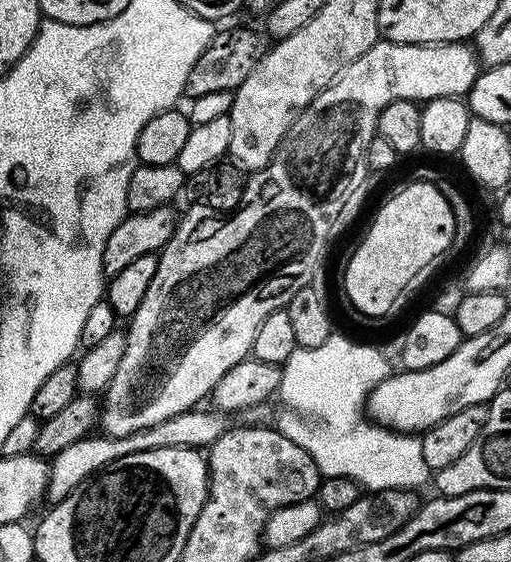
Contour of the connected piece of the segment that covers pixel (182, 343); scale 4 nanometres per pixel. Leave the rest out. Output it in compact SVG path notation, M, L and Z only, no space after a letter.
M379 40L375 46L369 48L369 52L362 54L353 64L349 64L339 73L338 78L325 87L317 97L297 116L297 120L289 128L289 132L283 137L279 150L270 164L263 170L256 170L246 179L243 187L243 200L234 210L224 213L222 210L205 208L204 206L193 206L186 211L184 218L178 219L173 236L167 245L159 251L159 263L157 272L153 276L149 288L145 291L145 300L141 300L141 308L132 314L125 333L127 343L125 344L125 356L121 356L121 364L117 364L117 372L113 372L113 380L109 380L107 389L101 394L101 409L99 412L98 429L106 437L116 438L117 436L129 436L133 432L141 432L145 428L153 428L153 424L161 424L178 414L184 414L187 410L196 409L203 397L214 391L217 380L229 372L237 363L251 354L253 348L253 336L257 336L257 328L261 328L261 320L269 316L269 312L277 312L287 307L289 300L313 276L315 270L320 269L323 257L327 254L327 241L331 238L331 229L339 218L339 213L347 206L347 201L358 192L363 186L363 181L369 177L367 169L367 149L369 140L377 136L379 129L379 117L381 112L393 100L409 100L410 102L430 102L433 98L457 98L466 95L468 88L479 74L481 63L472 47L462 42L441 42L429 46L414 46L413 44L401 44L400 42L389 42Z

